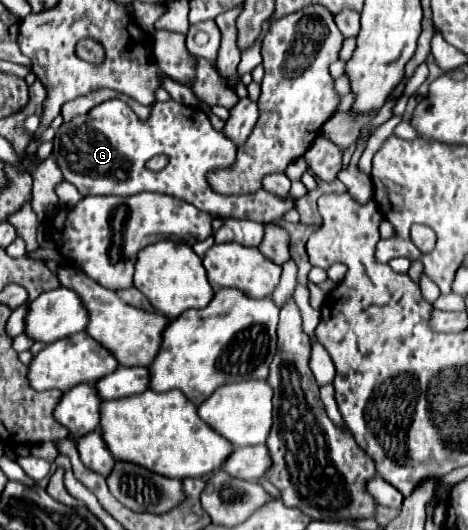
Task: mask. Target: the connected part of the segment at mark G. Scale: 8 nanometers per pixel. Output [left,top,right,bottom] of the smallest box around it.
[52,99,294,247]

